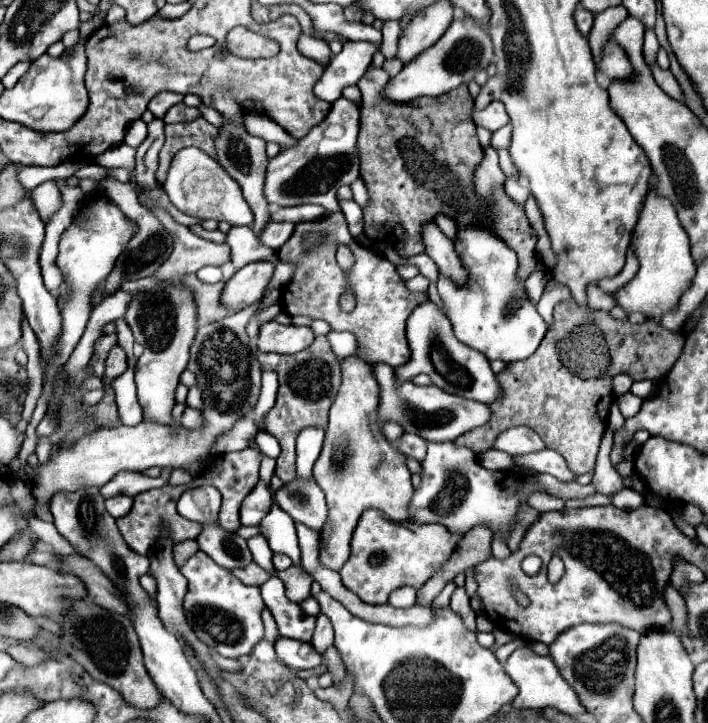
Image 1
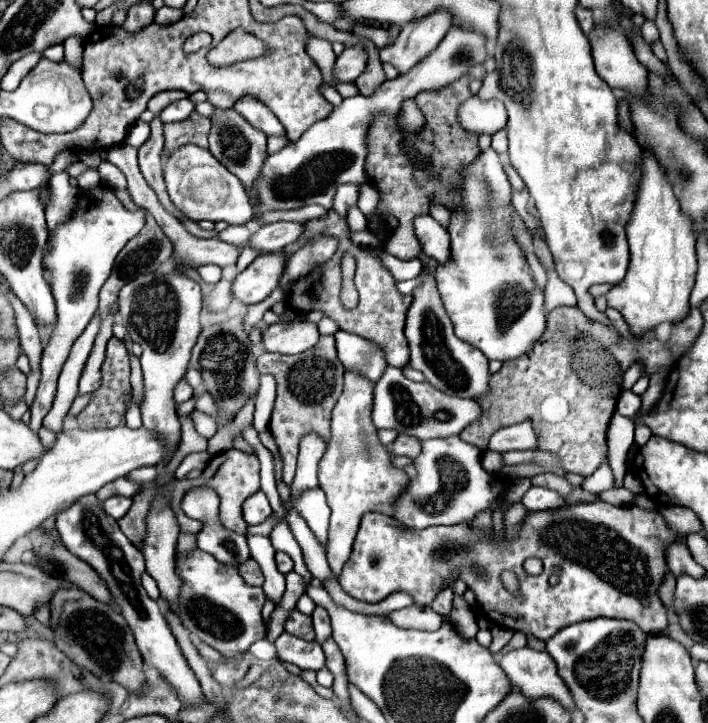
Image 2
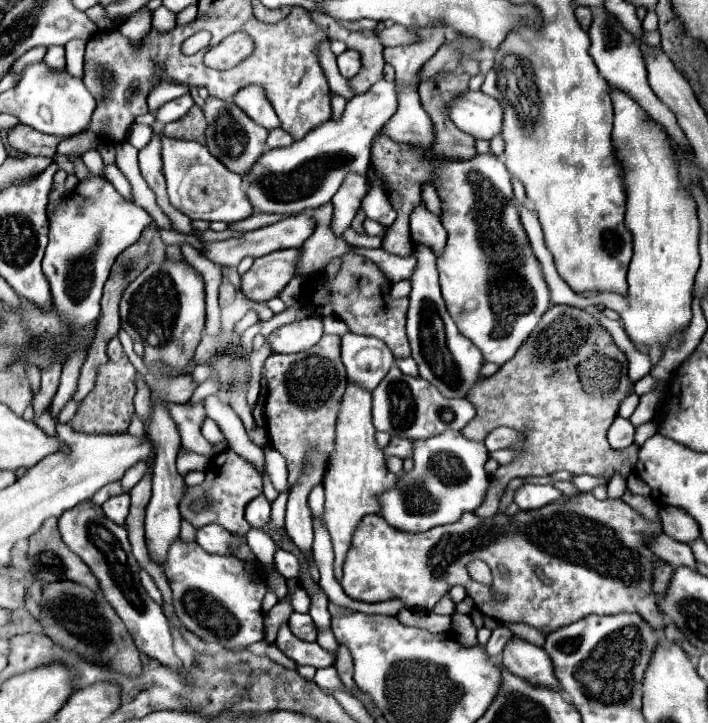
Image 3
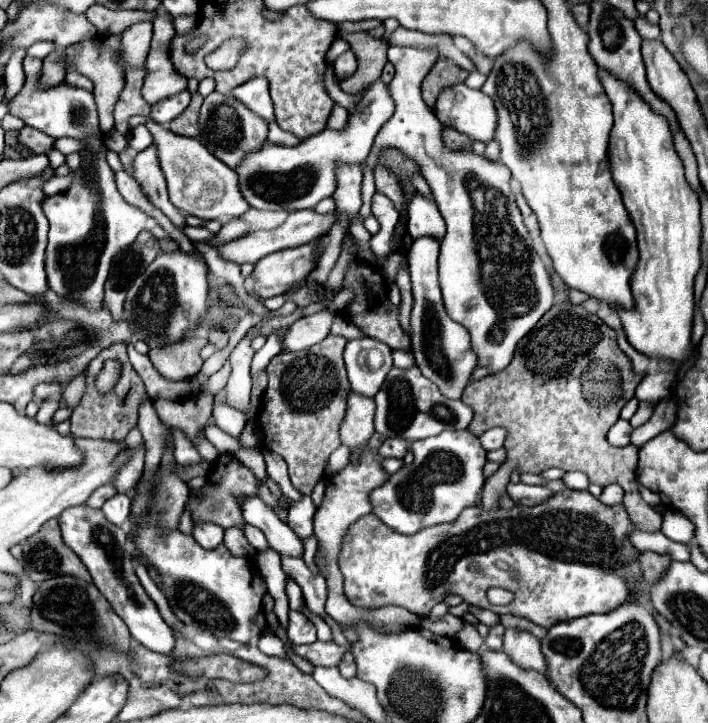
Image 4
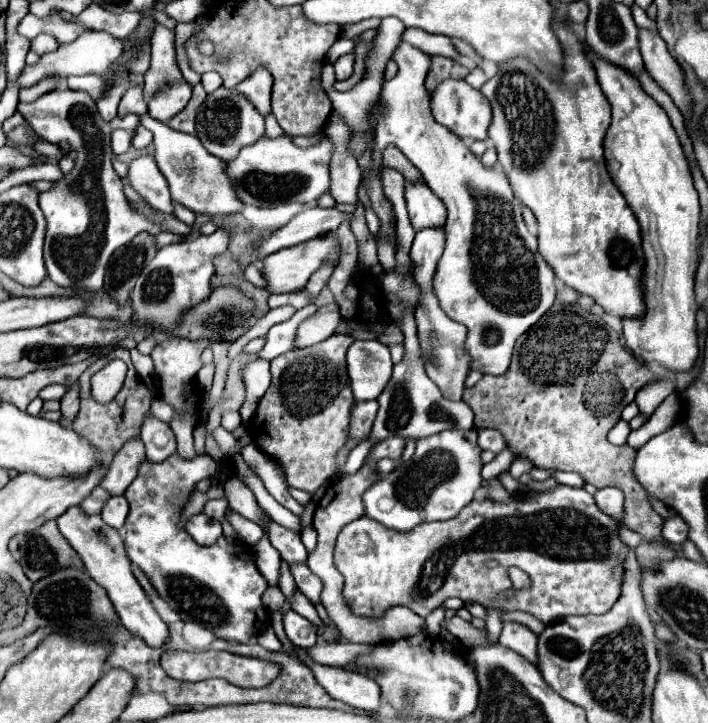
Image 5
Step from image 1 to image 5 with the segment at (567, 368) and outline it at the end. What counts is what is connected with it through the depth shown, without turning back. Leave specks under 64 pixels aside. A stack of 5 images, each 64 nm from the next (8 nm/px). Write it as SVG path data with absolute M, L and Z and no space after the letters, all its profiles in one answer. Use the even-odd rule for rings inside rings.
M564 304L564 306L556 306L556 310L548 310L524 336L520 336L520 340L516 342L516 348L514 348L512 364L510 364L510 368L508 368L506 374L502 374L502 376L482 376L482 382L476 382L472 388L466 388L466 390L464 390L464 402L466 402L466 404L472 408L472 412L474 412L474 428L476 428L476 430L482 430L482 426L492 426L492 428L500 430L500 432L504 434L504 438L506 438L506 448L508 448L516 458L526 458L534 468L554 468L554 470L578 472L578 474L584 476L584 480L586 480L588 484L594 484L596 488L606 488L606 486L616 486L616 488L620 488L620 490L624 492L624 496L626 496L626 500L624 500L624 516L628 518L628 524L626 524L626 526L628 526L630 530L642 534L646 540L654 542L654 540L662 538L660 532L662 532L664 520L662 520L662 516L660 516L658 512L652 510L652 506L648 504L648 494L646 494L646 490L644 490L644 488L638 484L638 480L632 476L632 466L634 466L636 450L630 448L630 446L612 446L612 444L608 442L608 438L606 438L606 434L610 432L610 428L620 420L620 412L624 410L624 406L628 406L628 404L634 400L636 392L638 392L642 386L646 386L648 382L652 382L654 378L656 378L656 376L654 376L644 364L640 364L640 362L620 344L618 334L616 334L612 328L608 328L606 324L602 324L602 320L600 320L598 316L594 316L592 312L584 310L584 308L578 306L578 304L574 304L574 306Z

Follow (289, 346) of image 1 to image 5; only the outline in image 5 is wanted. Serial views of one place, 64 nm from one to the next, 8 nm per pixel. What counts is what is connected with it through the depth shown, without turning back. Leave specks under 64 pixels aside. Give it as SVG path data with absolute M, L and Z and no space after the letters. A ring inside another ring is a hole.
M328 304L318 308L318 312L310 318L306 318L296 332L294 338L294 348L306 348L306 346L314 346L322 340L326 340L328 336L334 334L338 322L340 322L340 310L338 304Z

